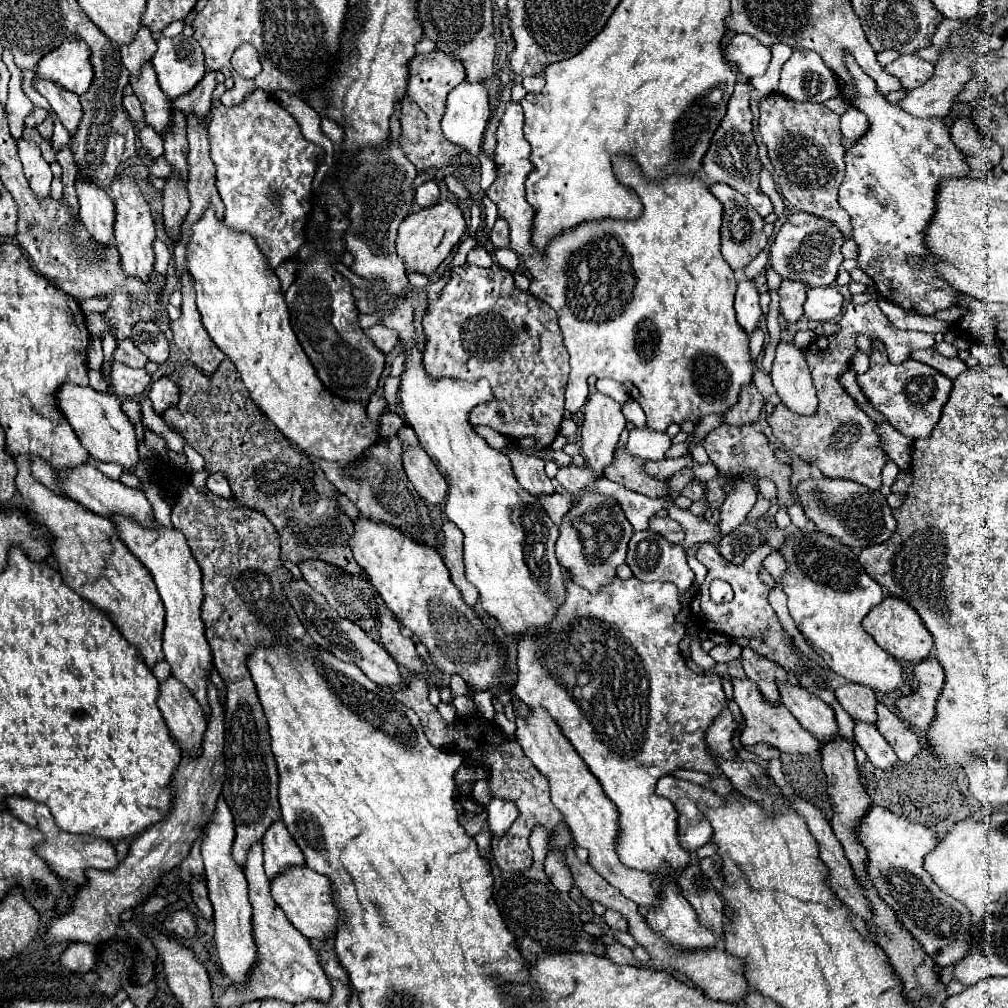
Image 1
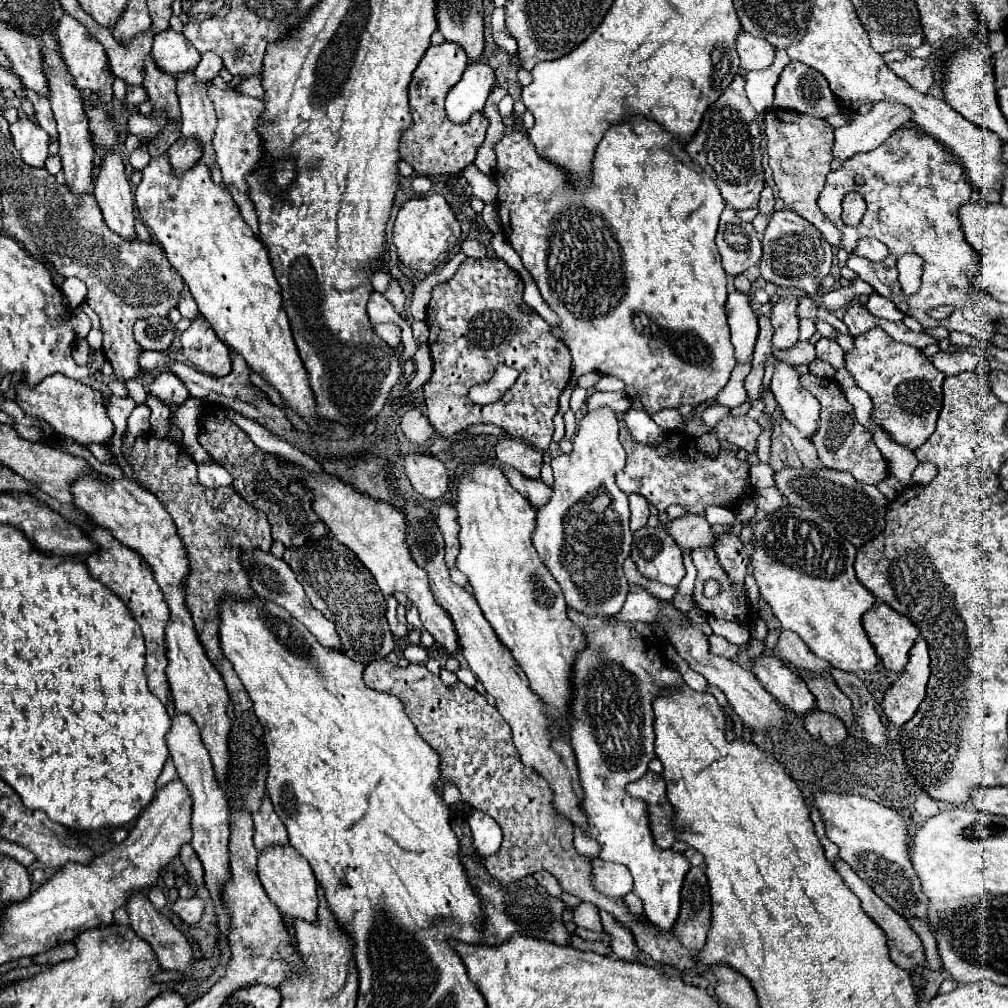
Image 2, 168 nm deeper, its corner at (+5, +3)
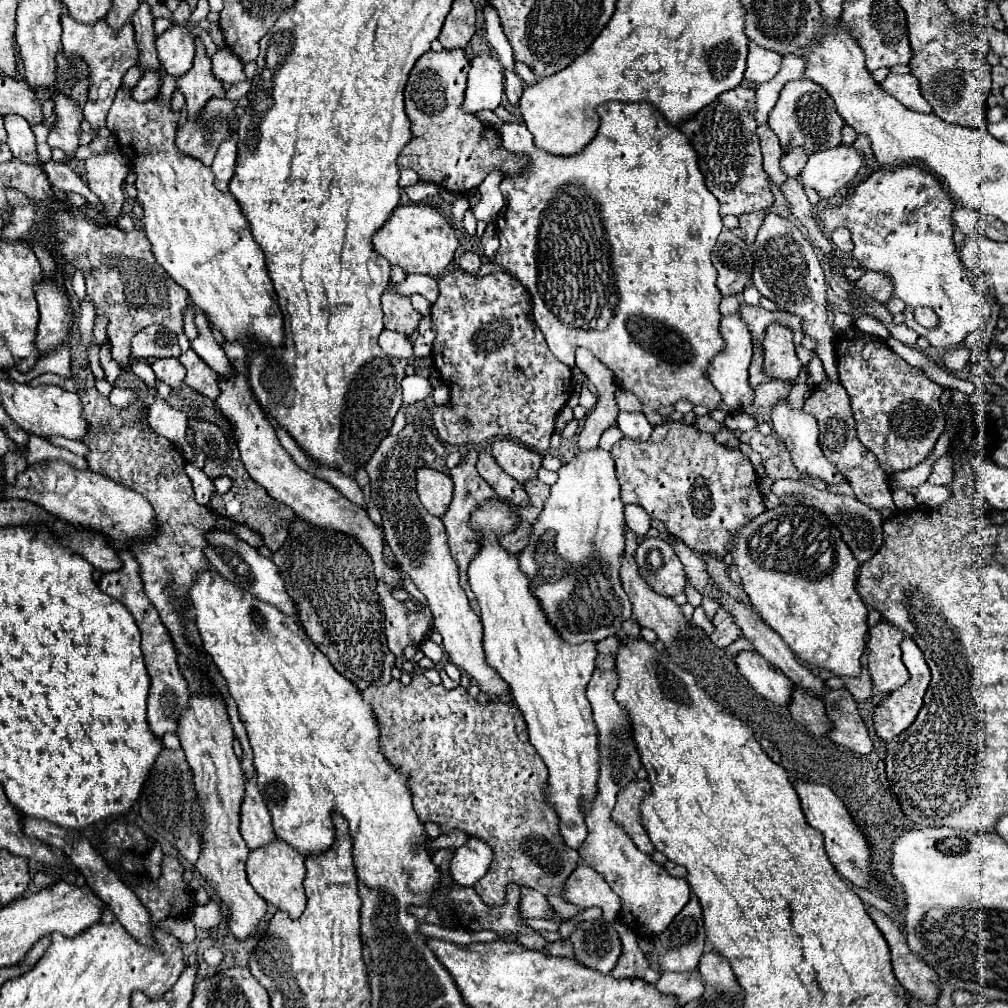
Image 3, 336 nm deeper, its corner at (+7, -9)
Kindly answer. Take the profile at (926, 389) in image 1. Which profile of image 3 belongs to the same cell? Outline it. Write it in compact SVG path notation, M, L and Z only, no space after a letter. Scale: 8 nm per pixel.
M852 326L838 334L836 340L840 384L850 396L858 440L874 452L888 476L914 468L932 452L944 430L944 410L940 406L944 390L928 380L920 368L910 366L892 352L880 338L864 334Z

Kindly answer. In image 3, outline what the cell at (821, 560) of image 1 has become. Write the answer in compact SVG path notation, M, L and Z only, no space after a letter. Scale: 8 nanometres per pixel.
M778 506L774 510L766 510L754 520L750 520L736 536L732 546L734 562L738 564L738 572L742 578L744 592L750 596L752 606L758 610L760 618L782 636L782 640L792 648L792 652L810 666L818 666L830 670L838 676L854 678L860 674L862 664L860 658L866 646L868 632L868 610L854 590L856 572L860 562L852 556L848 546L844 544L840 530L828 522L824 514L814 508L800 506Z

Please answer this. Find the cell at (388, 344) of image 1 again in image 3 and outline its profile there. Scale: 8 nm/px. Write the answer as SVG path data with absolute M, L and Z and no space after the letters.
M384 330L380 334L380 338L378 338L378 344L390 356L396 356L396 358L412 358L414 356L412 342L410 342L410 338L406 334Z

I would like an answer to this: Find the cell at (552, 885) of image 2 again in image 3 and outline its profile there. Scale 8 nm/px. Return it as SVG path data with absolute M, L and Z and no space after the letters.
M522 888L522 902L520 914L526 918L546 918L548 920L548 900L544 894L536 892L534 888Z

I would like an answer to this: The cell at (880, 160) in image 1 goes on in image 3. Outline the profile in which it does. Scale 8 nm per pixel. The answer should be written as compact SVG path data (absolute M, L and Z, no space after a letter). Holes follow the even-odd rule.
M918 164L900 168L880 168L872 172L864 182L860 182L856 186L856 192L848 194L840 204L834 206L828 204L818 212L820 228L826 236L830 236L836 228L850 230L854 242L854 250L850 252L850 256L856 262L860 262L860 268L864 268L866 272L880 272L892 280L894 286L892 296L906 302L904 324L918 332L920 336L926 336L934 348L944 350L960 346L966 336L970 336L974 330L982 328L990 320L990 304L970 284L966 268L958 258L958 250L952 238L954 236L952 212L954 204L952 200L948 200L948 192L944 192L944 188L936 184L936 176L928 176L928 172L924 172L924 168L920 168ZM916 306L930 306L938 314L940 326L934 330L922 328L912 314Z

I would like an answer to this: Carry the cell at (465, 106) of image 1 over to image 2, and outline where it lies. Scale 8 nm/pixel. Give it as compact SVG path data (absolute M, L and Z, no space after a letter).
M482 60L470 62L462 80L448 92L446 112L454 124L464 124L474 112L482 112L484 102L496 82L494 68Z

